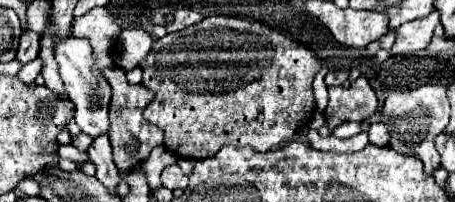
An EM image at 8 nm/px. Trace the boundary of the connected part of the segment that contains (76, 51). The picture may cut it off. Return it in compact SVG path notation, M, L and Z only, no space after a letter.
M68 38L66 42L58 44L54 48L56 52L56 60L58 60L58 70L62 76L62 82L66 86L66 92L70 96L70 100L74 102L74 120L80 126L80 130L92 138L96 138L98 134L104 134L110 126L108 122L108 102L110 102L110 84L106 82L106 78L96 70L94 62L92 62L92 48L86 40L76 40L76 38Z

